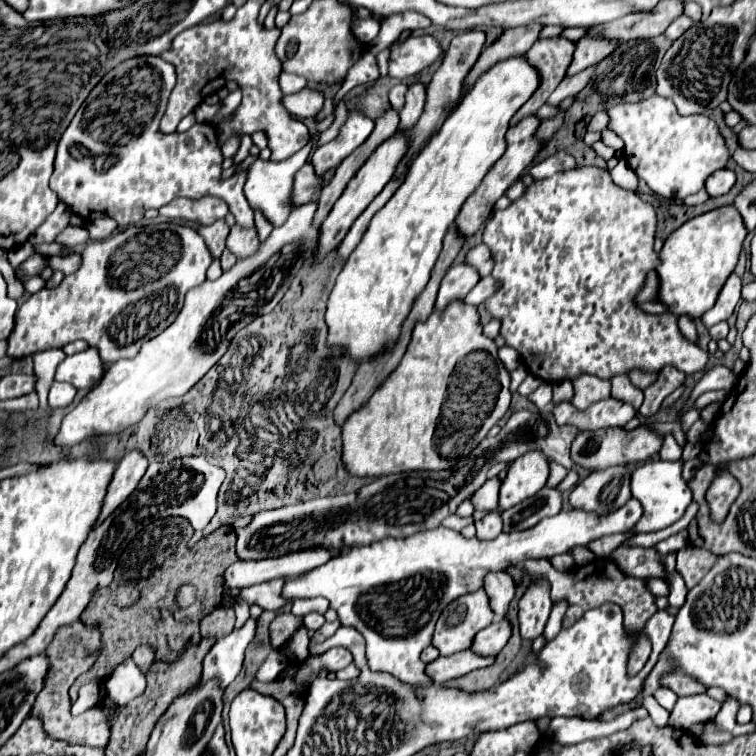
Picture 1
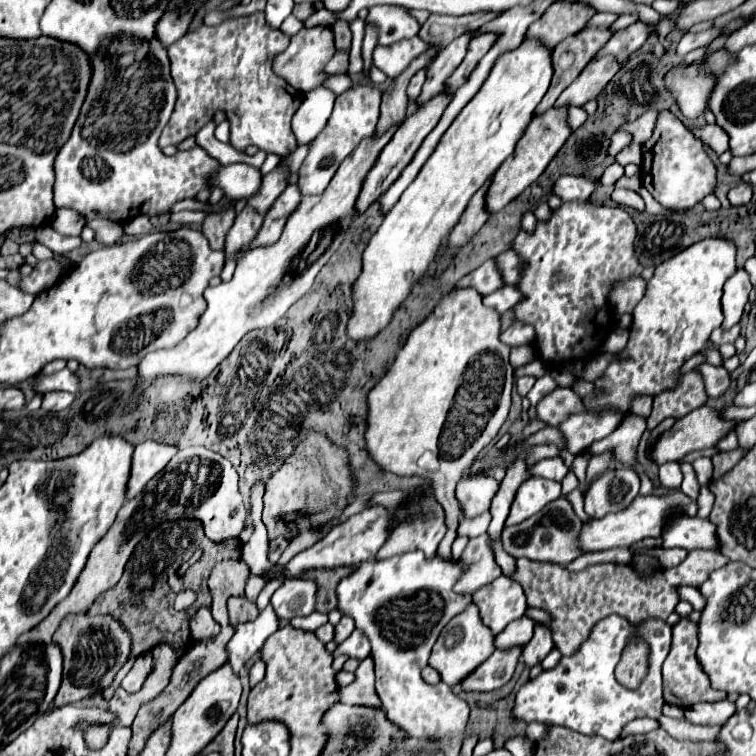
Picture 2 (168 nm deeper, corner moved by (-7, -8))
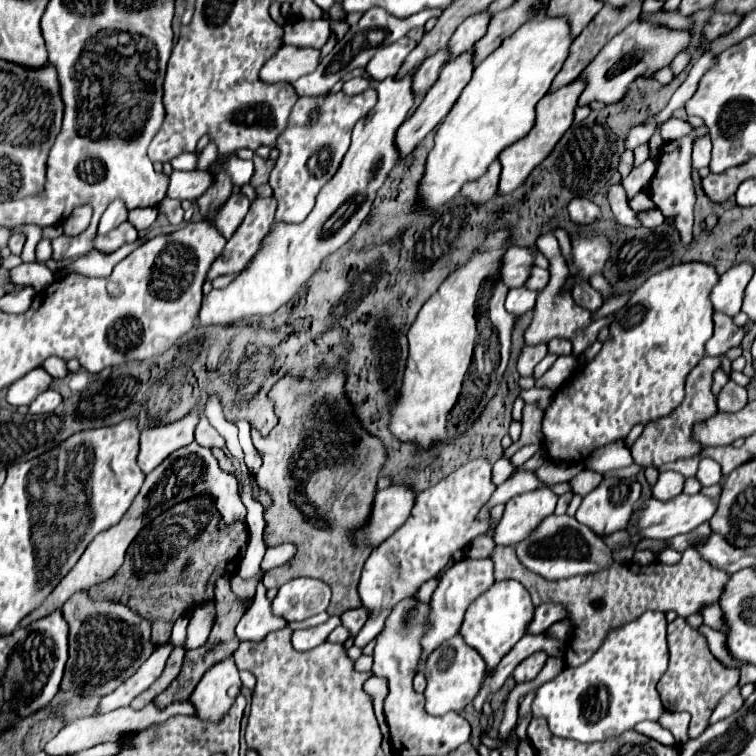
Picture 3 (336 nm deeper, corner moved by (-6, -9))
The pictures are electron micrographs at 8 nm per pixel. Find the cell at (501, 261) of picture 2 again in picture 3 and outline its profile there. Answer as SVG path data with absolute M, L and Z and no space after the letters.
M535 266L535 268L531 270L531 278L529 278L529 282L527 282L527 288L541 292L541 290L547 286L547 282L549 282L549 272L543 270L543 268L539 268L539 266Z

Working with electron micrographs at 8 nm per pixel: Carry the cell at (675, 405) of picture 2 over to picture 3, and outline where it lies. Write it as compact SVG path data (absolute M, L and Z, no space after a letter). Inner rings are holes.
M705 356L687 376L687 386L685 386L685 400L679 408L675 408L669 416L659 418L655 422L649 422L643 430L643 434L637 438L637 442L631 448L633 460L639 466L655 466L659 468L661 464L679 460L679 458L693 458L703 452L703 446L693 440L693 426L699 422L705 422L717 412L715 398L711 394L711 384L713 384L713 372L721 366L721 358L711 358ZM651 462L661 462L661 464L651 464Z

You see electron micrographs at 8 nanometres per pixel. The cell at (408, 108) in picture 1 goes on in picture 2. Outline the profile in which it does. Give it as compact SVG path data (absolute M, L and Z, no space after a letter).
M464 33L458 39L454 39L450 45L446 45L444 49L440 49L438 57L428 67L426 83L422 87L420 97L416 99L418 107L422 107L426 103L426 99L432 99L434 95L438 95L438 91L444 89L444 81L448 79L448 75L462 63L462 59L466 55L468 41L470 41L470 35Z

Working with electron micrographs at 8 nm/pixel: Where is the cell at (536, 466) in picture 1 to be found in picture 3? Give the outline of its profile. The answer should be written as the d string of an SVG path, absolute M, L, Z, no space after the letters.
M549 488L519 494L505 506L505 514L499 520L493 540L499 546L517 546L523 542L547 516L553 514L557 496Z

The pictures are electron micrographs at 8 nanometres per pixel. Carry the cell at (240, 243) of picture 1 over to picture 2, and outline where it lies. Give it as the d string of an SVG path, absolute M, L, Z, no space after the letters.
M246 205L238 213L232 229L228 231L224 253L228 257L234 257L236 253L246 251L252 245L252 239L256 239L256 231L260 231L260 223L262 223L262 217L252 207Z

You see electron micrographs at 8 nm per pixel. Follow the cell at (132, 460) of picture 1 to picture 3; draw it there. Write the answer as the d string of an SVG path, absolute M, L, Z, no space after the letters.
M191 410L189 414L185 414L183 418L175 420L173 424L163 424L163 426L141 430L139 468L145 474L149 474L173 450L191 444L197 422L199 422L199 412Z

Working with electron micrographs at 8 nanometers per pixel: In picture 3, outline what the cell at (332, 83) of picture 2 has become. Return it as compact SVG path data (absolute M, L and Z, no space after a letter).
M351 78L343 84L343 92L349 94L349 96L355 96L355 94L361 94L369 88L369 80L367 78Z

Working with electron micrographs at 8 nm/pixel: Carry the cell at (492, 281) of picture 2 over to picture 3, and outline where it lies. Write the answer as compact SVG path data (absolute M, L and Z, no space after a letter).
M511 246L503 258L501 276L509 288L525 286L535 266L535 246Z

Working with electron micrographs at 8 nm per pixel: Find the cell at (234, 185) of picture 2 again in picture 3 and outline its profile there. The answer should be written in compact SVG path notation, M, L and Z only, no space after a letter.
M201 170L173 172L169 176L167 198L173 198L173 200L197 200L211 186L211 180L213 180L213 176L209 172L201 172Z

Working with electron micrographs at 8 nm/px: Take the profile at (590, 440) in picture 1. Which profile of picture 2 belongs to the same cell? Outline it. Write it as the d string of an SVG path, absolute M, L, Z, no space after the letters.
M698 407L684 419L678 419L672 429L664 431L650 447L648 459L662 465L668 461L680 461L692 451L714 447L736 423L718 417L718 411L710 407Z

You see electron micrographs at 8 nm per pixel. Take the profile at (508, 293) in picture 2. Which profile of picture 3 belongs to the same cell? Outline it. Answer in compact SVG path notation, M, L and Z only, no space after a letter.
M511 288L509 294L507 294L507 300L505 300L507 312L511 312L515 316L521 316L527 310L533 310L533 306L535 306L535 294L537 292L529 290L529 288Z

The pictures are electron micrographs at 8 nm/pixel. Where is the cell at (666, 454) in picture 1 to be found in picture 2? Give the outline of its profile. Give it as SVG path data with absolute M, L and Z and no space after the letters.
M676 461L660 465L660 483L670 489L678 489L682 483L682 471Z

